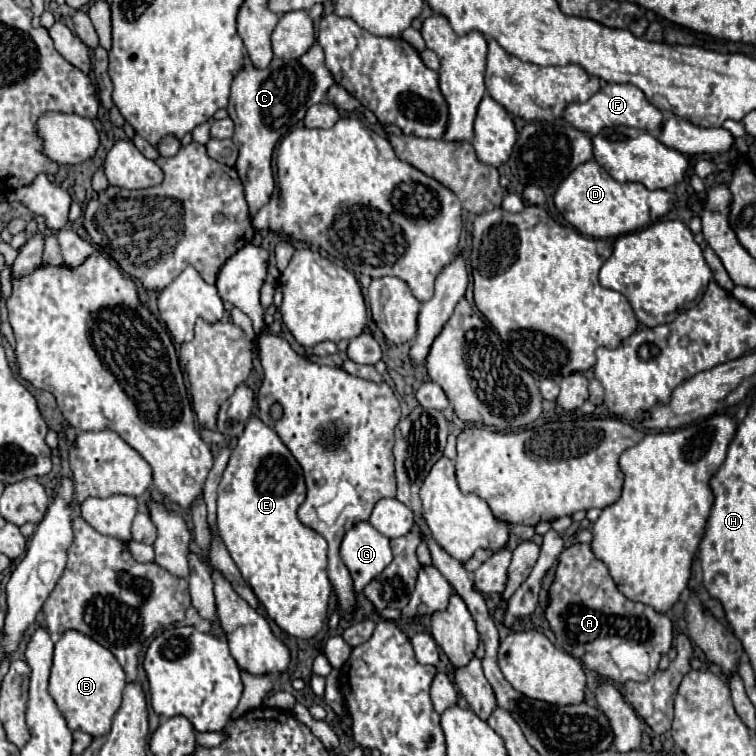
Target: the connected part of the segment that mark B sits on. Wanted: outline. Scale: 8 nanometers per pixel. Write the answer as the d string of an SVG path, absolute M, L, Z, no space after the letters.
M69 630L55 642L49 694L71 730L83 730L91 736L105 736L111 730L111 720L117 708L121 706L125 684L125 672L117 664L117 658L93 638L83 632Z

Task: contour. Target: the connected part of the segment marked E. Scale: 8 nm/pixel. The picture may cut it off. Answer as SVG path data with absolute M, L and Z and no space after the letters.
M251 416L219 482L217 526L231 558L239 566L245 582L257 594L269 618L273 618L279 628L295 638L313 638L323 628L331 596L331 582L327 578L327 542L321 534L301 524L297 518L297 508L303 504L305 492L299 462L281 442L275 430L265 426L257 416Z

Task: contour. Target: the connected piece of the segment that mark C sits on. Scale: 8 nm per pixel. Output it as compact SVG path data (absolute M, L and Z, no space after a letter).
M317 42L299 60L285 62L281 58L273 58L267 70L257 70L251 62L247 62L247 66L235 76L231 84L231 98L227 112L235 122L233 142L237 144L239 150L235 168L245 188L245 202L249 206L249 216L255 216L259 208L263 208L269 202L275 190L271 158L277 140L303 120L307 108L323 100L333 82L335 80L323 62L323 50Z

